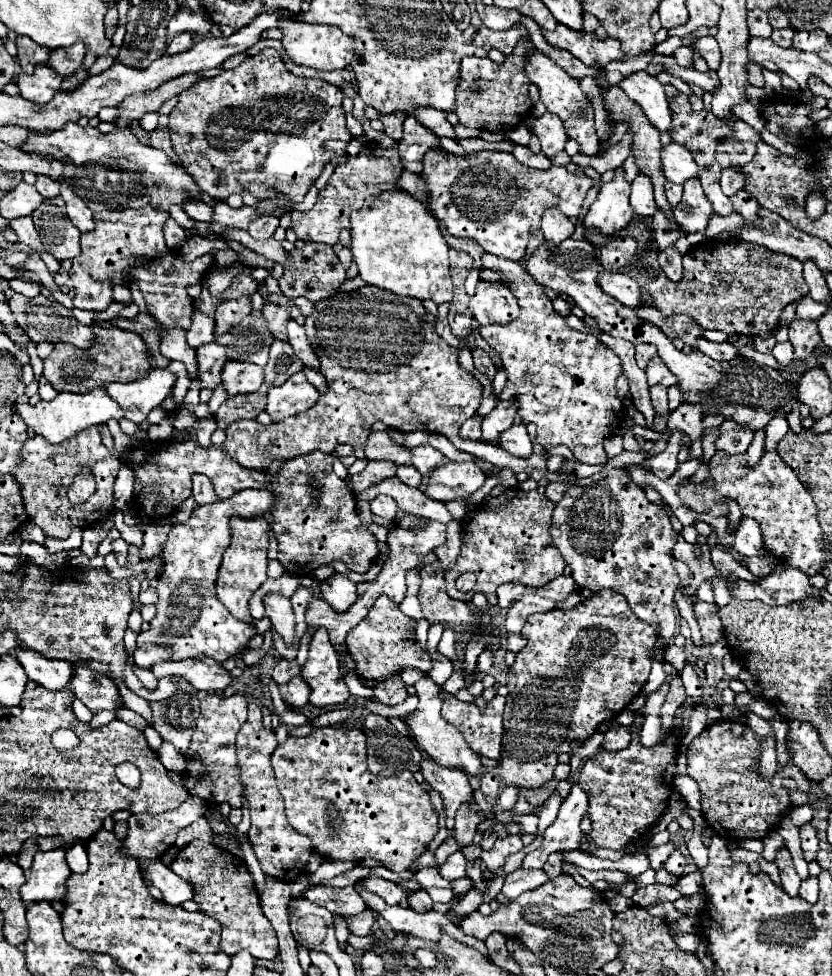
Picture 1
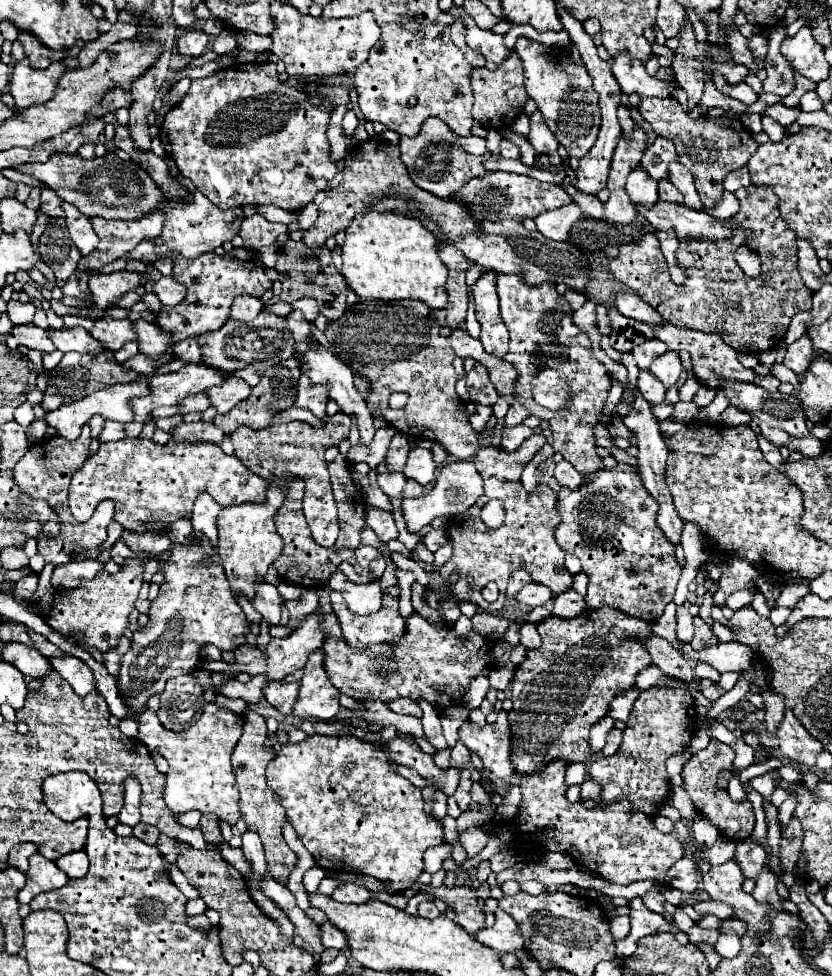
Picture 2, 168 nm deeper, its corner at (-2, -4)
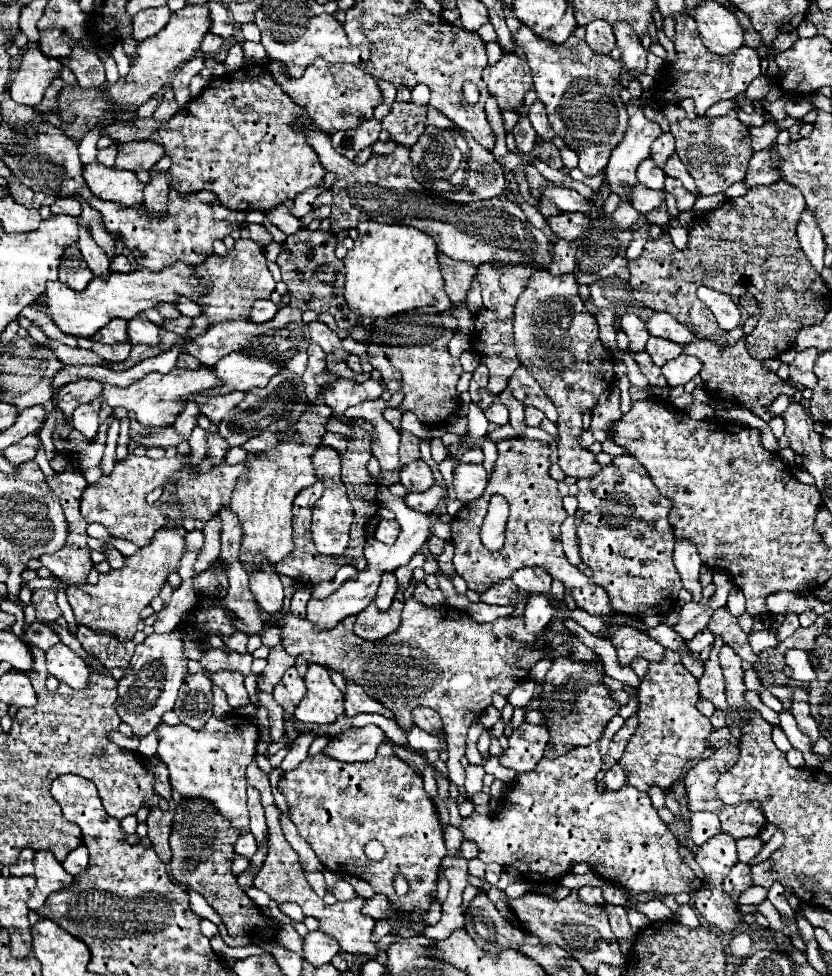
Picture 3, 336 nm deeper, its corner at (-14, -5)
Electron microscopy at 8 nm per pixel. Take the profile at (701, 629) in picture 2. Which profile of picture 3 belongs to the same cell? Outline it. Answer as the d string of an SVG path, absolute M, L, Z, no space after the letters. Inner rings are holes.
M707 628L701 630L693 640L689 640L689 648L697 660L707 660L711 654L711 648L713 648L711 632L707 632Z

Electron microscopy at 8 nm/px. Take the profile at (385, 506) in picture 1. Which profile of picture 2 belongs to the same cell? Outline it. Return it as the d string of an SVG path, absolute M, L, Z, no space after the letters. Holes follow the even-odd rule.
M367 509L365 513L365 521L367 525L377 533L377 537L385 543L389 543L391 539L397 539L397 527L395 527L395 519L393 513L389 511L381 511L381 509Z

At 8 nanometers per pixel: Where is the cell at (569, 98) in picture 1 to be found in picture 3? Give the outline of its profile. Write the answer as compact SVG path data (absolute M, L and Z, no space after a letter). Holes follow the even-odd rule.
M521 26L513 40L527 56L537 96L547 108L555 134L577 152L579 170L585 176L599 174L607 166L611 150L619 144L627 128L625 104L611 82L613 76L619 76L623 70L621 60L595 54L583 40L575 36L563 44L551 44L549 40L535 36L535 32L531 32L527 26Z

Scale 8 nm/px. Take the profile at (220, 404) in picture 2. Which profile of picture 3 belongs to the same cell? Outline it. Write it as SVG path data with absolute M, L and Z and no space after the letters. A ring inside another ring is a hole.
M231 392L225 396L217 396L217 398L207 398L205 396L195 396L195 402L201 406L201 414L207 416L211 422L219 424L223 420L223 416L227 416L229 410L233 410L241 400L243 400L245 392Z

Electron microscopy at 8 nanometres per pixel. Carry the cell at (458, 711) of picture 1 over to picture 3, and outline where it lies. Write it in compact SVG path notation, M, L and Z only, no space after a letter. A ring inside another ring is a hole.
M523 722L509 736L509 748L503 750L503 754L499 756L499 764L515 770L517 774L531 772L543 758L547 740L549 740L547 728Z

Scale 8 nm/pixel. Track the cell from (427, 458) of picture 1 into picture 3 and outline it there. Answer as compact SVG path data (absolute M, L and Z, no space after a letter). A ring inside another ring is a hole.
M419 458L401 470L401 484L407 492L425 492L435 484L435 476L429 464Z

